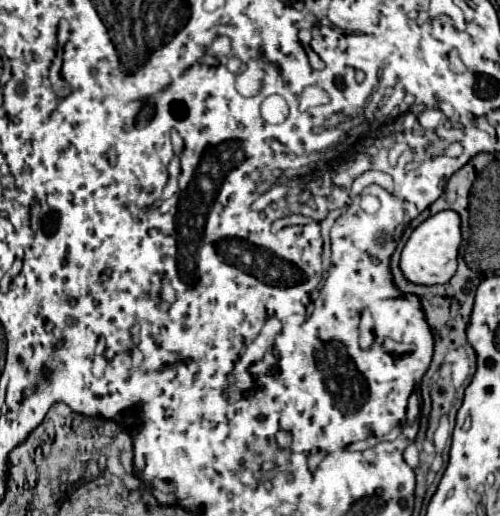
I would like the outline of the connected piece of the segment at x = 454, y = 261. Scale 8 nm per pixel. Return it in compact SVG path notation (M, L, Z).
M440 211L438 215L428 217L424 223L420 223L414 233L410 235L400 267L408 281L412 283L422 283L422 285L436 285L436 283L446 283L458 269L458 251L462 245L462 229L460 229L460 219L456 211Z

